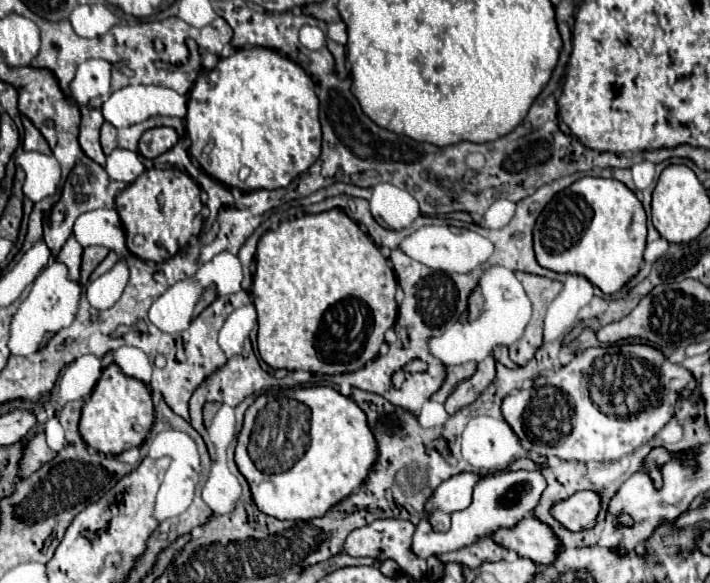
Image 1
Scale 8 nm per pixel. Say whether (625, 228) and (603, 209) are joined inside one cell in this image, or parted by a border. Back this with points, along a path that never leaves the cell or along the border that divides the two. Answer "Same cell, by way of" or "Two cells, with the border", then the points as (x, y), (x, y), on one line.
Same cell, by way of (611, 222)

